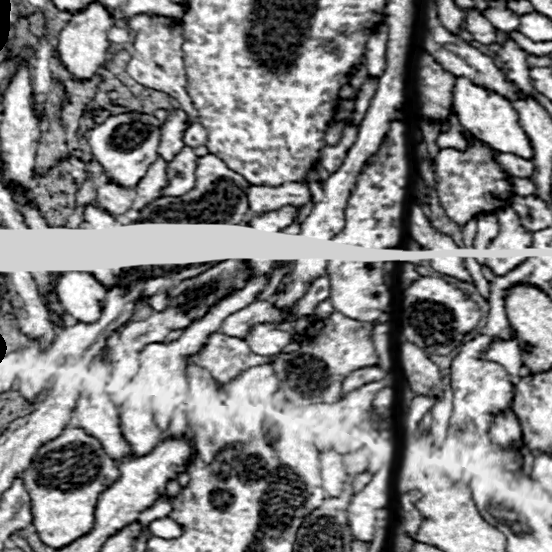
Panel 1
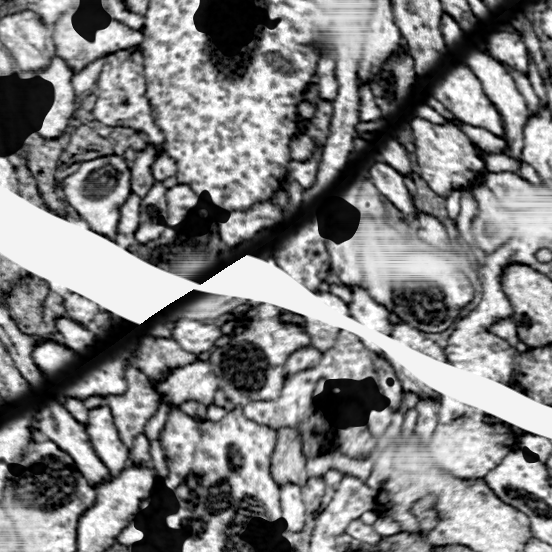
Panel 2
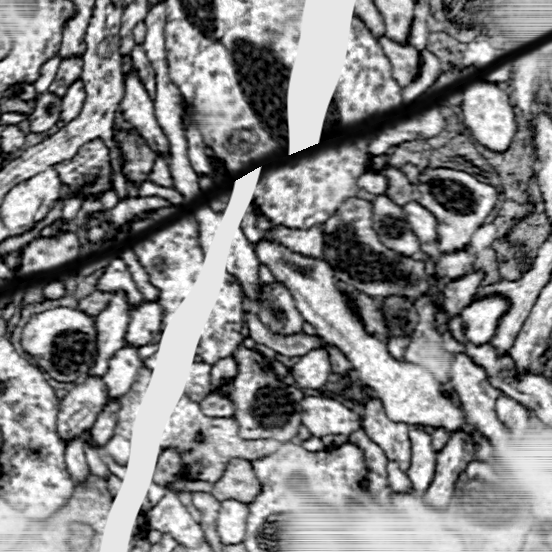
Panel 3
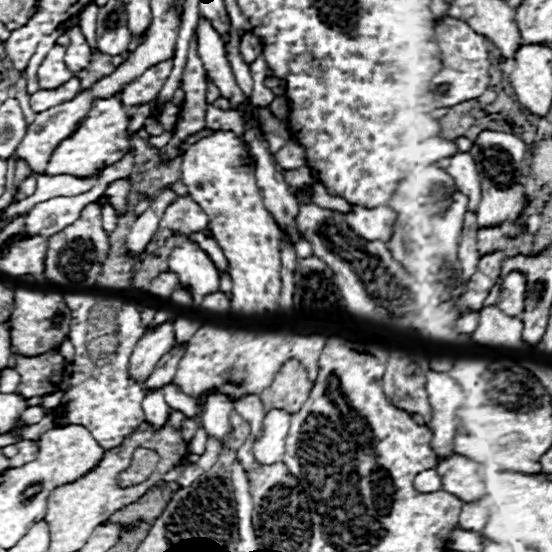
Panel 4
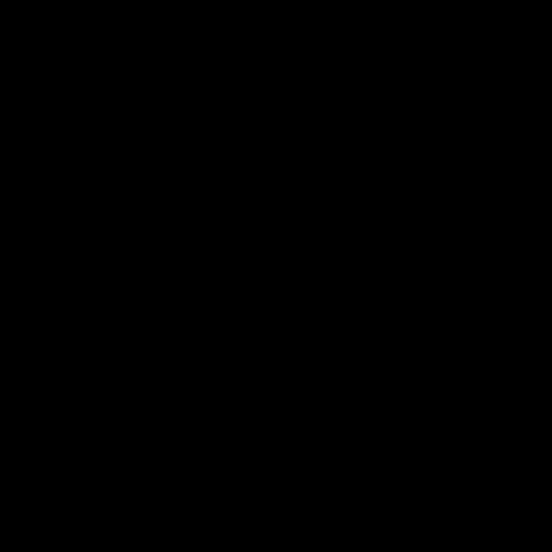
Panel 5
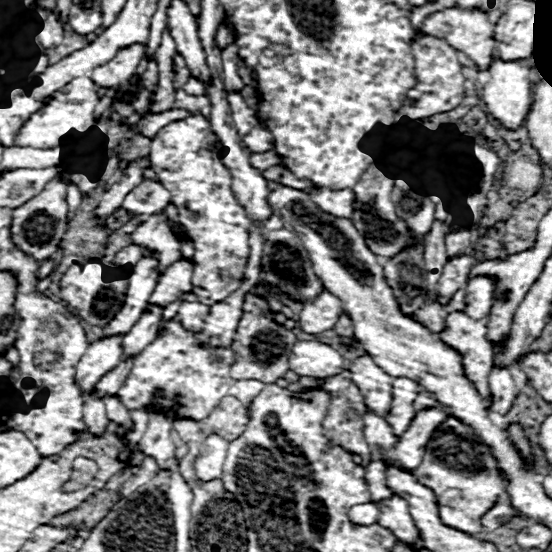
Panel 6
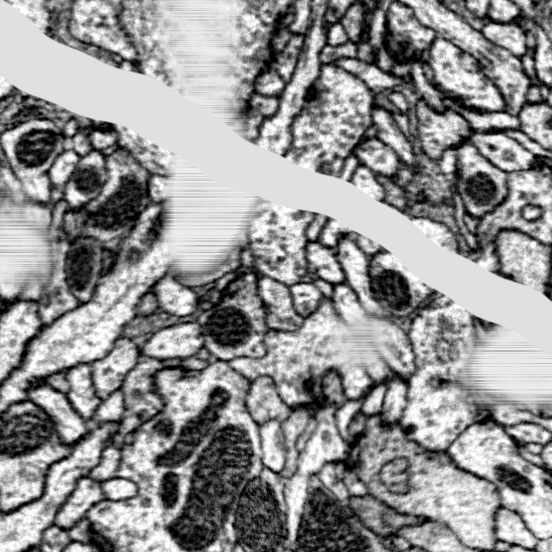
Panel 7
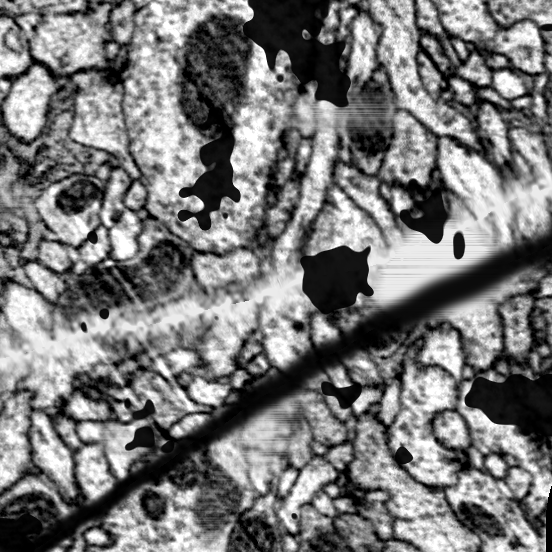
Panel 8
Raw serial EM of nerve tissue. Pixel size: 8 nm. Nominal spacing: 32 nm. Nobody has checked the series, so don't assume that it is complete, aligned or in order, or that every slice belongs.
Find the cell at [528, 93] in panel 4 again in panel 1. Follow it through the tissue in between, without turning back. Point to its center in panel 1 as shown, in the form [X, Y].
[83, 45]

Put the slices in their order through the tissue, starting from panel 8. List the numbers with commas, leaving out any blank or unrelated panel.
8, 1, 2, 3, 7, 6, 4

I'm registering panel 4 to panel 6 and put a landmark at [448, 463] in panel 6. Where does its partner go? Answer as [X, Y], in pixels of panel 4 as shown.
[506, 405]

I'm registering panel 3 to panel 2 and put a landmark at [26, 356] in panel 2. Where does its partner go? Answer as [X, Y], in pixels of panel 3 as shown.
[517, 303]

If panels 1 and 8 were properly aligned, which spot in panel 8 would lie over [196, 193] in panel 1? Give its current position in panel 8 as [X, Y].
[136, 260]

